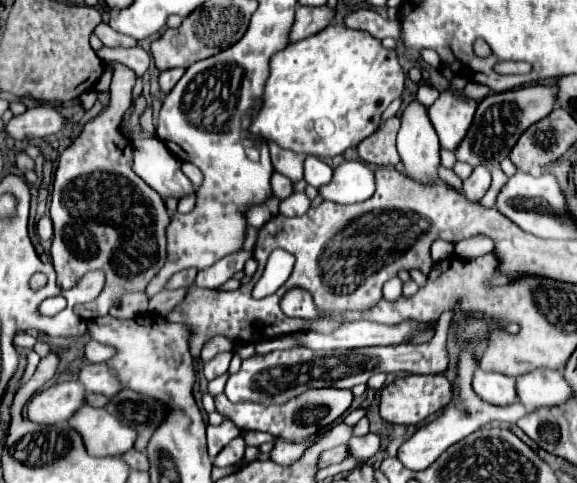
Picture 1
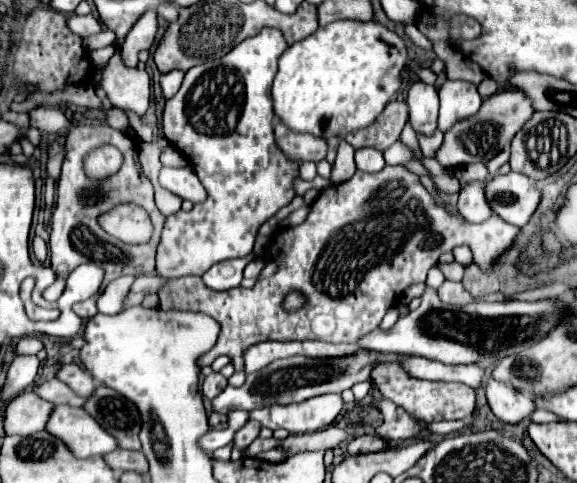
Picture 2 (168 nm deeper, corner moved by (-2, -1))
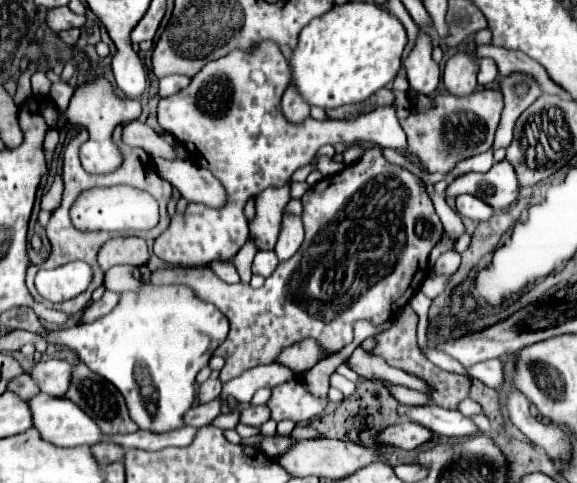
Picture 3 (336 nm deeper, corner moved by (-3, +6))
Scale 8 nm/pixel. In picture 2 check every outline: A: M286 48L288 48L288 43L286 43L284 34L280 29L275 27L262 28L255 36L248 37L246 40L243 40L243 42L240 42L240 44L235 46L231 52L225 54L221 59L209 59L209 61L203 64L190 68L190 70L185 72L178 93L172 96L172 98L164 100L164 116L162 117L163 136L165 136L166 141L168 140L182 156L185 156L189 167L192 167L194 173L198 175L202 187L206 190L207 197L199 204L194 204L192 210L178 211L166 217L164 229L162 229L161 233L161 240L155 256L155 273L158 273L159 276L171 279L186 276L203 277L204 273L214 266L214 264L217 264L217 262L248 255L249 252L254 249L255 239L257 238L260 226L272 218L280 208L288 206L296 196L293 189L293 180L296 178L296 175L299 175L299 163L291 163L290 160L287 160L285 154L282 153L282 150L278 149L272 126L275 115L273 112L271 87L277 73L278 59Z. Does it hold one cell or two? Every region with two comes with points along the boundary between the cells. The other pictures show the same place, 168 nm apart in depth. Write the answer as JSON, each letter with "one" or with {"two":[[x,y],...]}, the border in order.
{"A":"one"}

